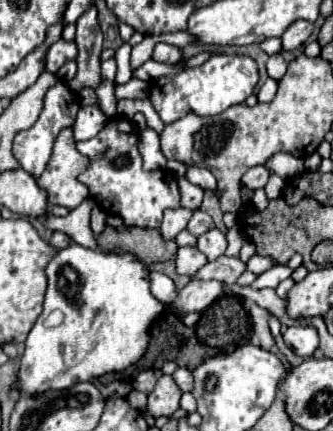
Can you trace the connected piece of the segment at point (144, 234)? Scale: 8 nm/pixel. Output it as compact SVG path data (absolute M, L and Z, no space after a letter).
M107 225L103 233L97 237L97 245L103 251L113 253L133 253L145 265L153 265L157 261L169 261L177 253L175 241L165 241L157 229L141 229L141 227L111 227Z

